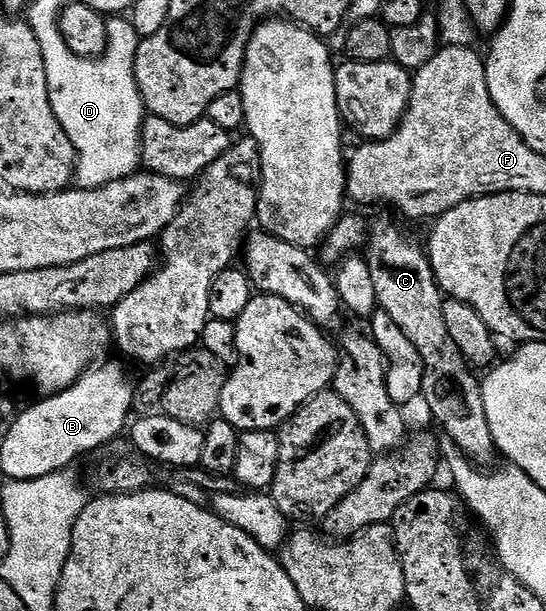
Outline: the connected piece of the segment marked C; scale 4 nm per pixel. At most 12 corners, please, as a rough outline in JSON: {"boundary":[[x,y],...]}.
{"boundary":[[372,222],[379,309],[422,360],[422,402],[473,464],[498,451],[425,247]]}

